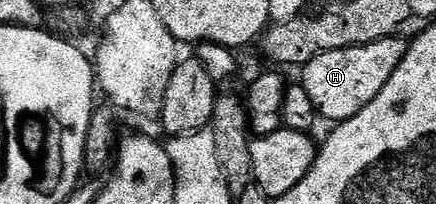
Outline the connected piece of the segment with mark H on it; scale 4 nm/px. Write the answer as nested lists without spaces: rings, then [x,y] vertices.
[[[384,38],[355,48],[323,52],[312,58],[300,71],[299,84],[307,88],[318,115],[324,121],[326,118],[329,124],[340,124],[363,112],[363,108],[367,108],[367,104],[371,104],[371,100],[383,92],[387,80],[391,80],[395,68],[399,68],[406,49],[406,39]]]

